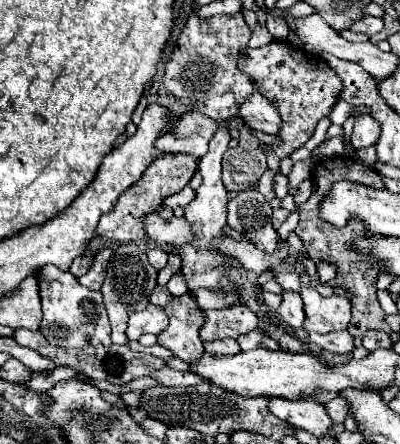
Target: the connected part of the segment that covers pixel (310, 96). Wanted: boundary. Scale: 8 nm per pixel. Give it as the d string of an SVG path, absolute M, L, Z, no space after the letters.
M271 41L269 45L259 47L259 49L247 47L239 55L239 67L253 81L257 81L261 85L259 91L277 107L277 111L281 113L281 119L283 119L283 127L281 127L281 135L279 135L283 139L283 143L275 145L275 151L267 153L269 169L263 173L263 177L257 183L257 189L265 195L265 199L273 201L277 197L275 187L273 187L273 175L279 171L279 161L283 157L289 157L295 149L299 149L313 135L313 129L319 123L319 119L323 119L331 113L331 109L337 103L339 93L341 93L341 79L319 55L311 55L301 49L293 49L293 47L285 45L283 41Z

